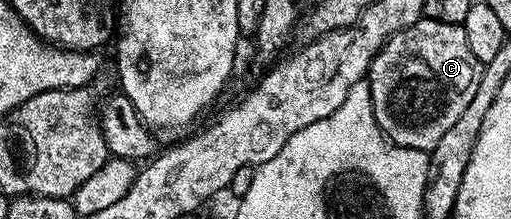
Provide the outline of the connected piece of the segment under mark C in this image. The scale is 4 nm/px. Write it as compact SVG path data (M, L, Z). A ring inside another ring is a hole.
M425 18L417 20L412 26L400 30L390 37L378 53L374 55L374 60L370 64L368 83L372 96L372 110L376 114L376 122L380 126L380 130L392 144L399 144L405 148L415 148L421 152L429 152L436 146L436 142L440 142L441 136L460 119L460 113L468 107L468 102L472 102L472 97L476 95L476 86L480 86L482 70L483 65L478 63L476 54L472 54L472 50L468 50L468 38L464 34L461 24L445 24Z

